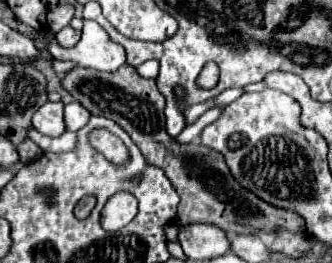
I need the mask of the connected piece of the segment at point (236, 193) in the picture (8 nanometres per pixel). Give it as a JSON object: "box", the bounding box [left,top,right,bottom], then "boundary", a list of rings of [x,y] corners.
{"box":[62,64,304,234],"boundary":[[[124,64],[116,72],[100,72],[100,70],[76,66],[64,74],[62,88],[66,92],[70,92],[90,114],[112,118],[122,130],[128,132],[128,136],[134,140],[134,144],[142,150],[148,164],[156,164],[166,172],[168,180],[172,182],[172,186],[176,186],[176,192],[180,194],[180,206],[178,206],[178,214],[176,214],[178,224],[182,224],[182,226],[212,224],[212,226],[222,228],[224,232],[236,232],[236,234],[258,234],[260,230],[268,232],[268,230],[272,230],[272,226],[282,226],[286,230],[304,230],[304,218],[300,218],[300,214],[294,214],[284,208],[276,208],[276,206],[260,200],[252,192],[240,188],[240,184],[234,182],[232,174],[228,174],[228,166],[226,166],[222,154],[216,154],[214,150],[208,150],[206,146],[196,144],[196,142],[186,144],[186,146],[176,144],[174,138],[170,138],[164,130],[164,96],[156,90],[154,80],[140,78],[132,66]]]}

